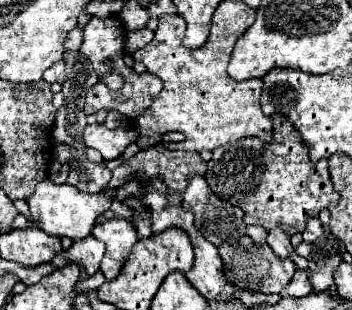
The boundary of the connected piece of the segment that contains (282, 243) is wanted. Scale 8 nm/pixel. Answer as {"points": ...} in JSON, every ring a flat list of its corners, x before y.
{"points":[[271,230,267,234,267,244,279,258,291,258,293,246,289,244,289,236,283,230]]}

